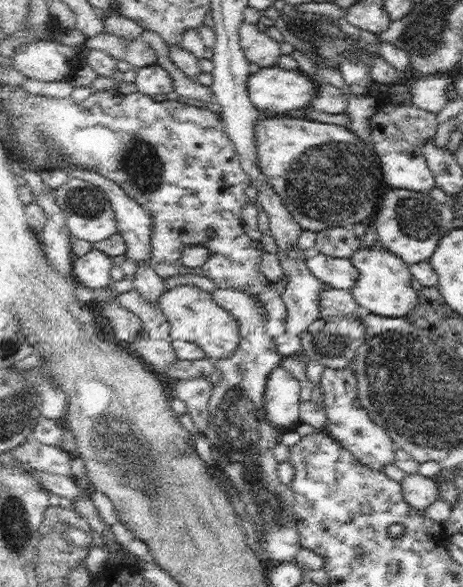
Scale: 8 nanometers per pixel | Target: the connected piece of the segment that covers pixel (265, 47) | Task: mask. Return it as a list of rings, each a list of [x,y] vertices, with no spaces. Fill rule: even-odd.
[[[246,22],[240,31],[242,43],[250,61],[261,68],[277,66],[283,57],[281,38],[259,24]]]

